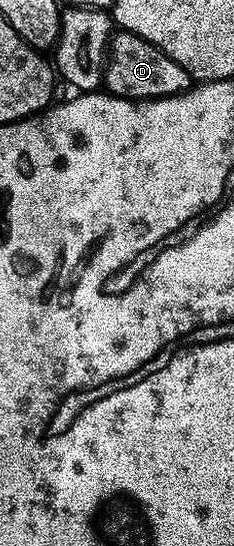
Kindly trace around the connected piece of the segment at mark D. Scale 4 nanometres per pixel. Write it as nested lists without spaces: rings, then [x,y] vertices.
[[[117,29],[108,43],[108,57],[104,68],[103,87],[117,98],[134,100],[146,98],[164,98],[167,95],[180,94],[189,89],[192,79],[189,73],[164,52],[154,48],[150,40],[142,40],[129,30]]]

